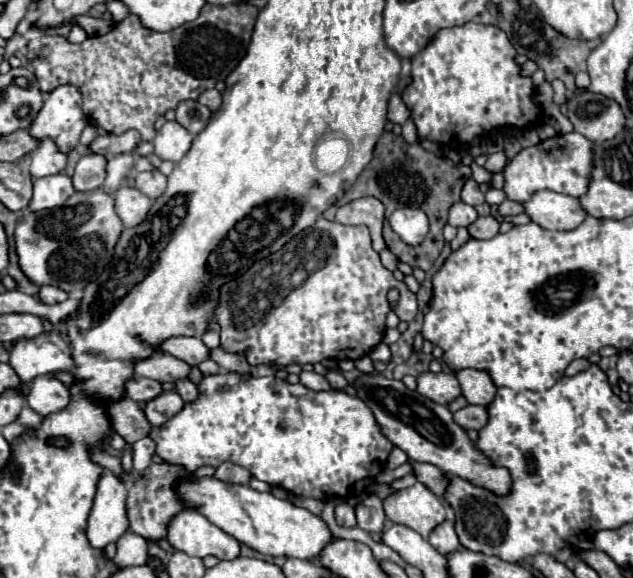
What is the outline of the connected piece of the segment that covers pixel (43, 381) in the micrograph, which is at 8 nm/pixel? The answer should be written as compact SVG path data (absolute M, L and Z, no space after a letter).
M39 376L33 380L27 402L35 412L47 416L65 410L71 402L71 392L63 382L51 376Z

